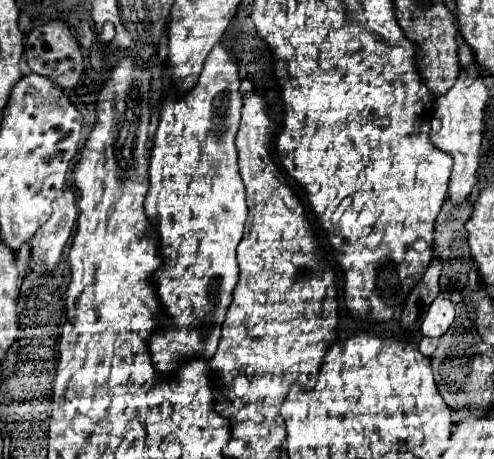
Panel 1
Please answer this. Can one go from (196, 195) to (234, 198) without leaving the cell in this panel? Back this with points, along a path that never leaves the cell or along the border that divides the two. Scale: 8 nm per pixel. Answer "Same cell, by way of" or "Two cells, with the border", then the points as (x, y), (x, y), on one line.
Same cell, by way of (201, 206), (229, 203), (237, 201)

